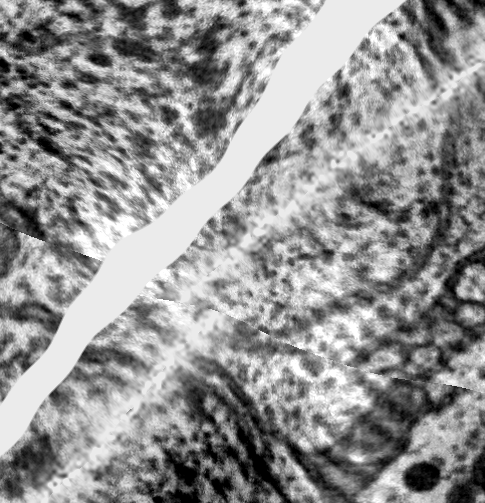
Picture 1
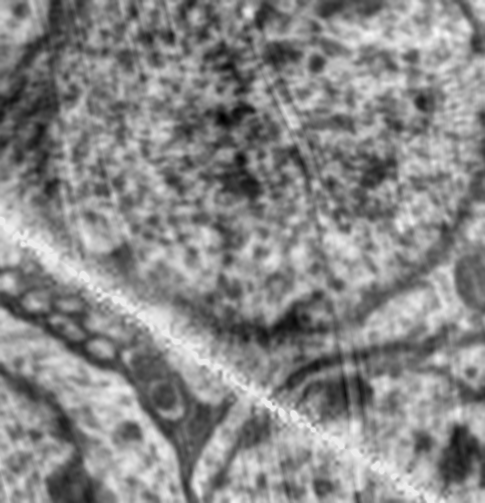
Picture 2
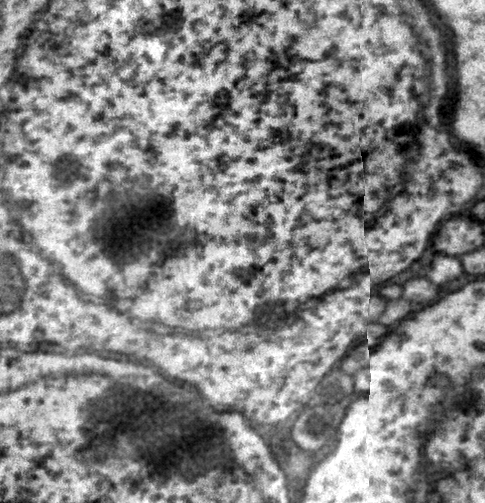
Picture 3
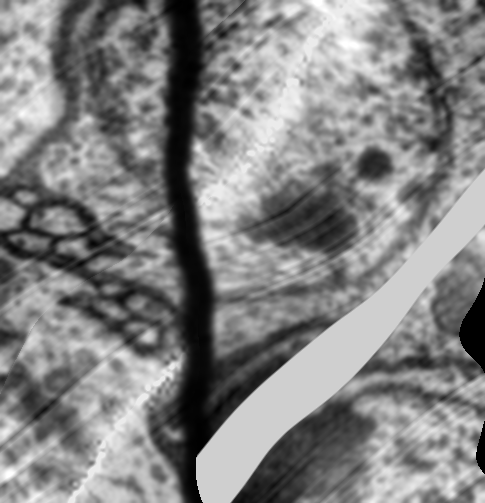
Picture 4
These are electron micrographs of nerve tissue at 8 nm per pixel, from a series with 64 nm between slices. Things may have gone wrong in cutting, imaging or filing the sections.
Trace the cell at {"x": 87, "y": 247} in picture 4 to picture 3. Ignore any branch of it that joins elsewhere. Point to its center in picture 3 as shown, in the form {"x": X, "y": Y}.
{"x": 444, "y": 269}

